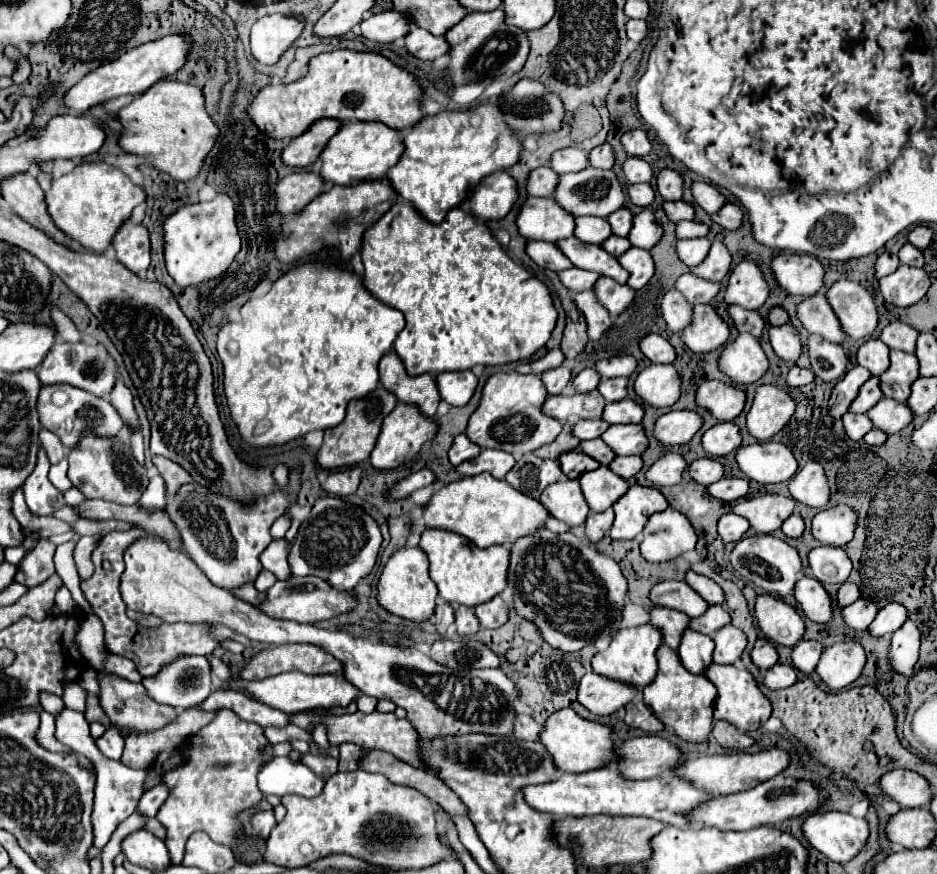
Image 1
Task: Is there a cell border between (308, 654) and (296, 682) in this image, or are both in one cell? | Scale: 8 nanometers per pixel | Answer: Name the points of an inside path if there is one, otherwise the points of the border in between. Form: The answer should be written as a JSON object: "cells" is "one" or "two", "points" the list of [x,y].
{"cells":"two","points":[[239,677],[251,682],[262,681],[267,677],[274,677],[275,675],[291,671],[300,671],[306,674],[342,672]]}

